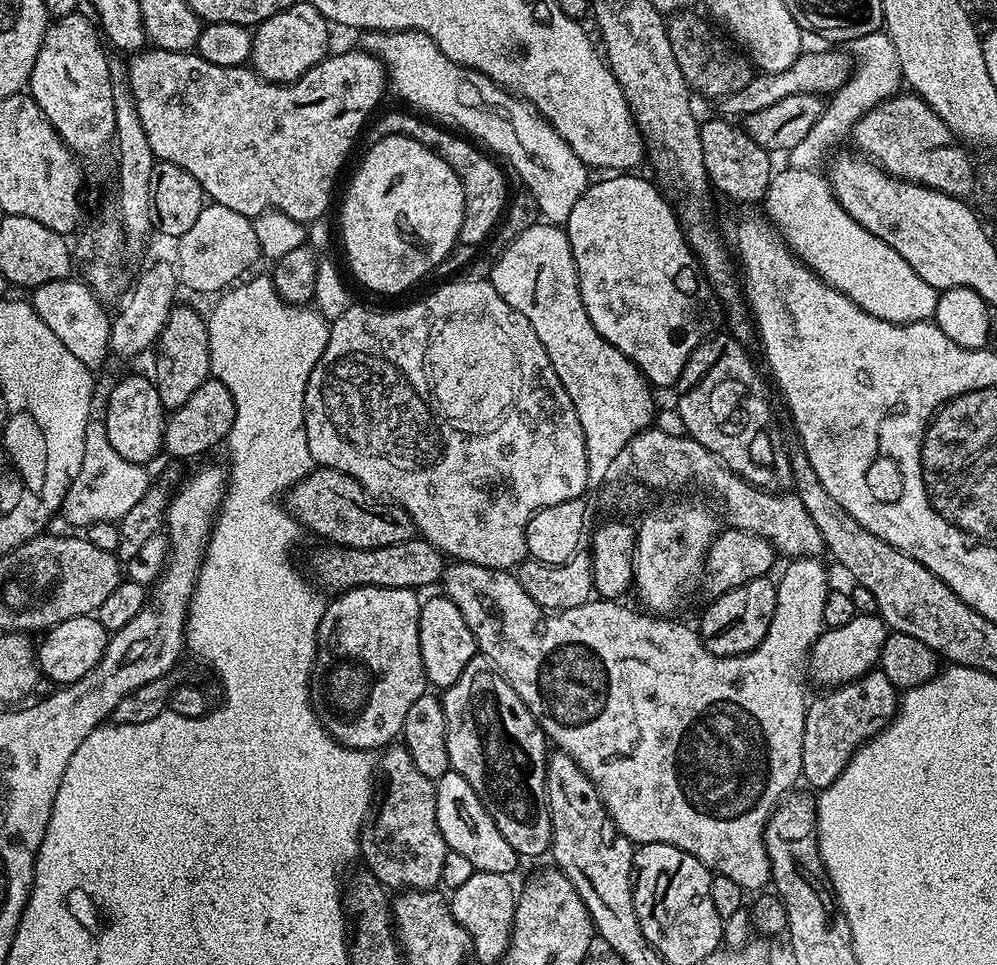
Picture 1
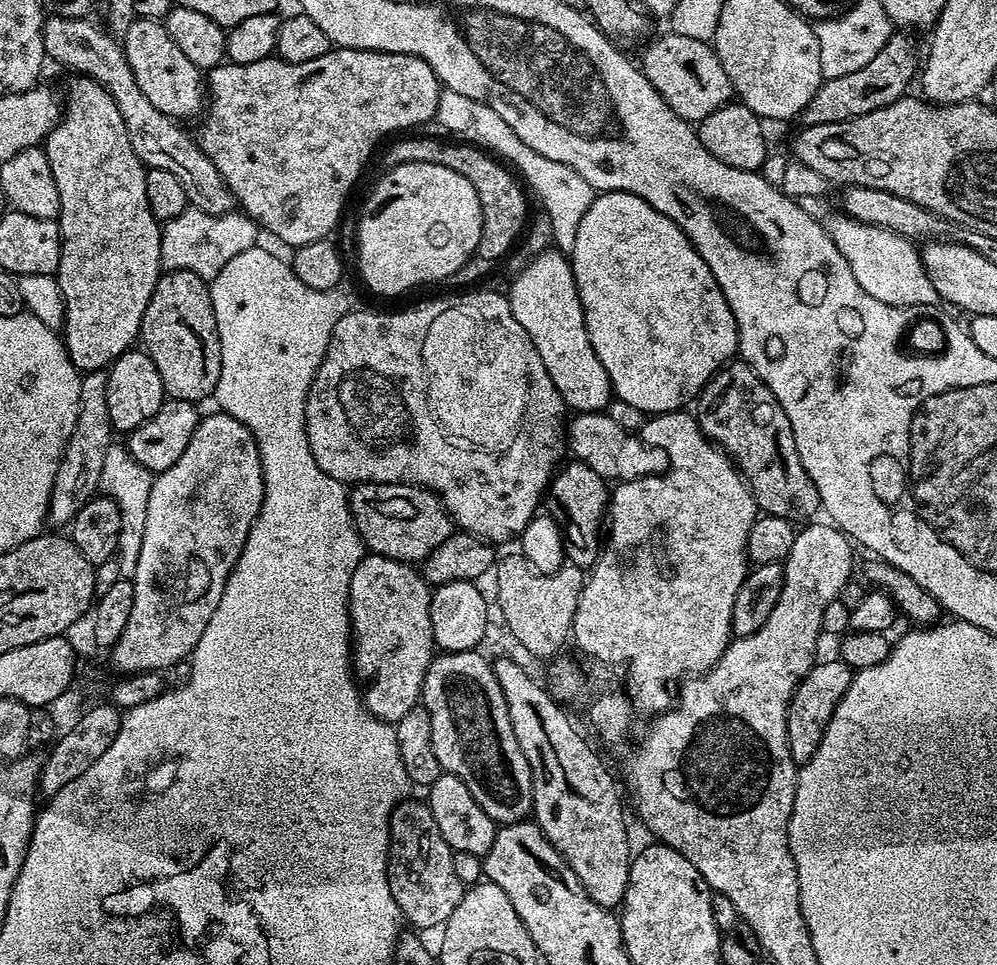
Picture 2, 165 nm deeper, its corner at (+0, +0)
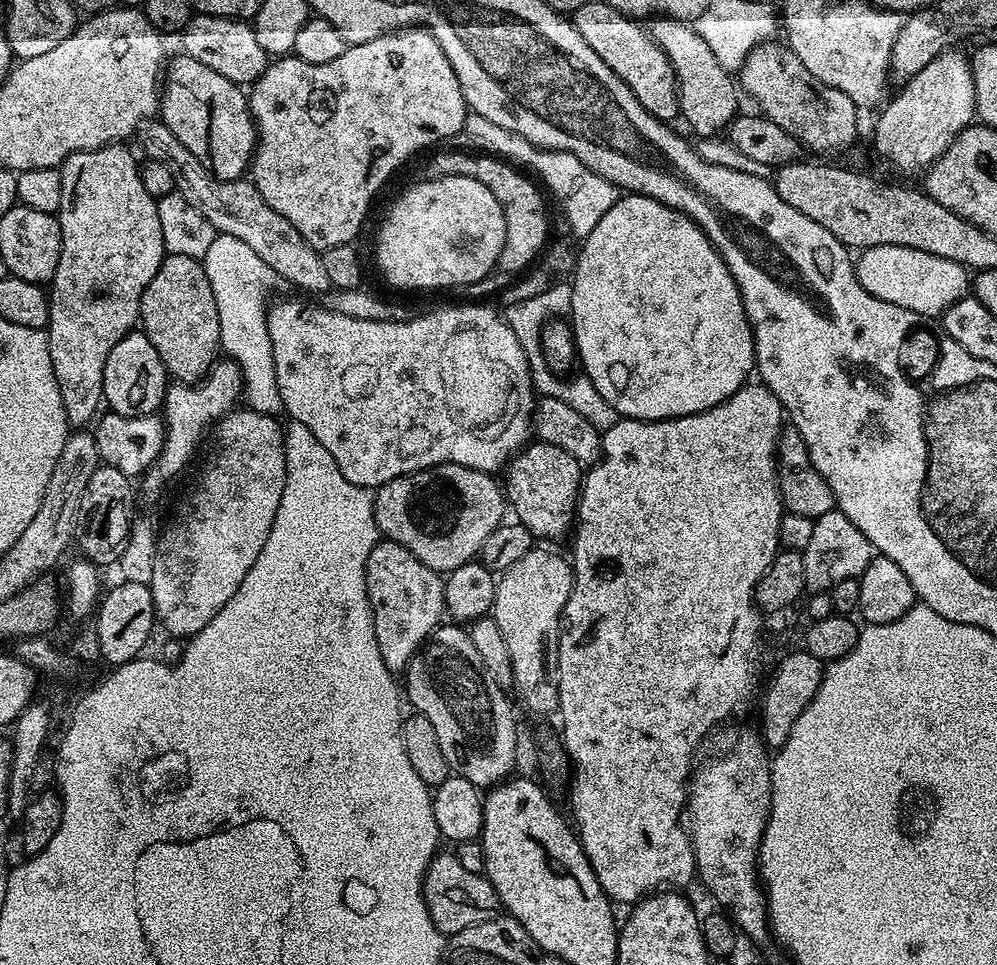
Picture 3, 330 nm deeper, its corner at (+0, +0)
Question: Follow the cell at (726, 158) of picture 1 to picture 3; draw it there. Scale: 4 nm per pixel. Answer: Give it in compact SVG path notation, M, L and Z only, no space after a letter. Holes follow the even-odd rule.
M668 16L653 19L646 31L652 41L670 58L676 75L676 93L680 99L680 116L694 131L697 137L719 137L728 125L736 119L740 100L736 97L738 84L733 73L727 72L714 58L710 46L702 42L691 23L671 20Z

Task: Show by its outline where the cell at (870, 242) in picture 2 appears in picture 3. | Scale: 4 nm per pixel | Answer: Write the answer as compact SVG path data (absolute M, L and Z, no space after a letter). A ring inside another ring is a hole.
M874 246L865 248L855 257L856 276L860 279L860 285L864 287L874 298L882 298L882 302L894 302L894 306L906 306L906 310L914 310L923 316L933 318L939 317L950 305L959 300L963 300L970 292L970 272L963 268L958 262L950 262L950 258L938 258L938 254L926 254L926 250L914 250L910 246Z

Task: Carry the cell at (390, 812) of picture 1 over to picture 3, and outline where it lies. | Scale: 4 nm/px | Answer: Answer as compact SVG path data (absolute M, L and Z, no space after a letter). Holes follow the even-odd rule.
M441 851L430 862L424 875L424 901L434 926L438 926L445 937L466 930L466 926L478 926L478 922L493 920L502 912L498 894L487 876L466 870L451 851Z

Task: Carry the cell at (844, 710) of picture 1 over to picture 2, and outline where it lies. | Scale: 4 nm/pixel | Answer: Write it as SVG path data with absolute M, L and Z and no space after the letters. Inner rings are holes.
M821 659L802 678L802 682L794 690L788 703L788 717L786 718L786 738L790 746L790 758L798 766L810 762L810 758L818 750L822 734L838 706L838 702L846 694L854 672L843 660Z

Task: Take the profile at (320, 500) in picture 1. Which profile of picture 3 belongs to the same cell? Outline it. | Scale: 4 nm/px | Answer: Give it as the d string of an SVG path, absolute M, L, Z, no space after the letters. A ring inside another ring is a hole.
M439 464L394 478L375 489L372 505L381 537L393 540L398 546L406 546L406 550L410 550L410 554L414 554L422 566L430 566L430 570L441 574L473 563L479 557L486 538L490 538L490 534L494 534L494 530L506 520L506 497L501 481L493 473L457 464Z

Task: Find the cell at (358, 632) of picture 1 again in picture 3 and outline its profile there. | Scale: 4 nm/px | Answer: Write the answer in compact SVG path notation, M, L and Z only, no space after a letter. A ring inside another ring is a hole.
M381 539L374 550L370 550L370 558L366 562L366 590L372 607L378 650L382 650L382 662L386 662L393 674L403 673L432 631L439 628L445 619L441 573L430 570L430 566L422 566L406 546Z

